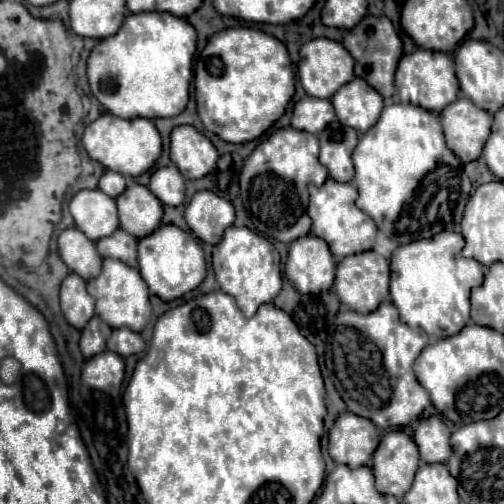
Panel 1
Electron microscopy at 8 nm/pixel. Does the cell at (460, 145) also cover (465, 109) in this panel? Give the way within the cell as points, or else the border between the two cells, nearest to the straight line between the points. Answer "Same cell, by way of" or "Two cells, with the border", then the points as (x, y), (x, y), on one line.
Same cell, by way of (462, 144), (452, 110)

